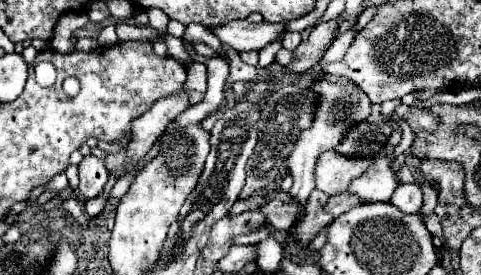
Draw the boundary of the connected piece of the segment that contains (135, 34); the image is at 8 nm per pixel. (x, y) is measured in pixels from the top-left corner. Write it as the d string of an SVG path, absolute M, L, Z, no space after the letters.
M119 22L119 24L117 24L117 38L119 38L119 42L143 40L143 38L141 38L141 26L131 26L131 24L127 24L127 22Z

